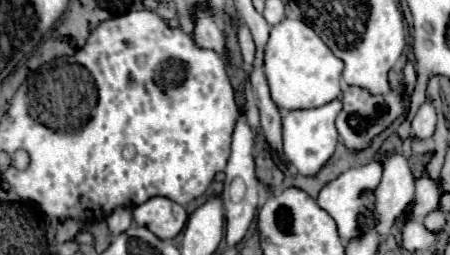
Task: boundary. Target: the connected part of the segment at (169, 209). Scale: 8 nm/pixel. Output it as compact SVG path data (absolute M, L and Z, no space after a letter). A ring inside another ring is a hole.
M151 197L143 205L137 205L133 217L159 239L173 239L187 221L185 209L167 197Z

